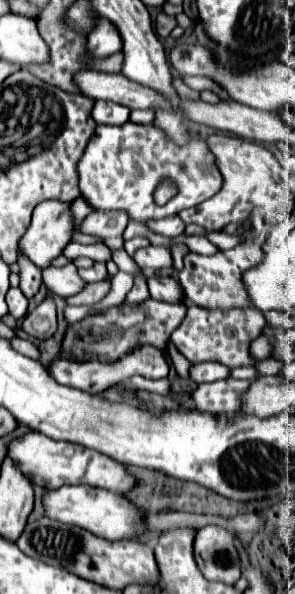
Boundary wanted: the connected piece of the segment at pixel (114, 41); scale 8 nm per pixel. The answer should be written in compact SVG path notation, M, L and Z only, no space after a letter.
M96 19L92 33L88 35L88 53L94 57L108 57L116 51L122 49L122 39L118 29L112 25L112 21L108 23L108 19Z

